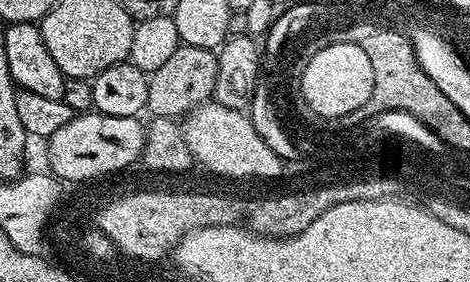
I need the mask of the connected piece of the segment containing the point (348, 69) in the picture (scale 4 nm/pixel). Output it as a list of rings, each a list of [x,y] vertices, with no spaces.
[[[337,43],[315,52],[311,64],[307,64],[307,72],[303,72],[301,88],[306,92],[308,105],[322,117],[348,119],[356,115],[363,104],[367,104],[374,84],[371,59],[367,57],[367,52],[363,52],[361,44]]]

